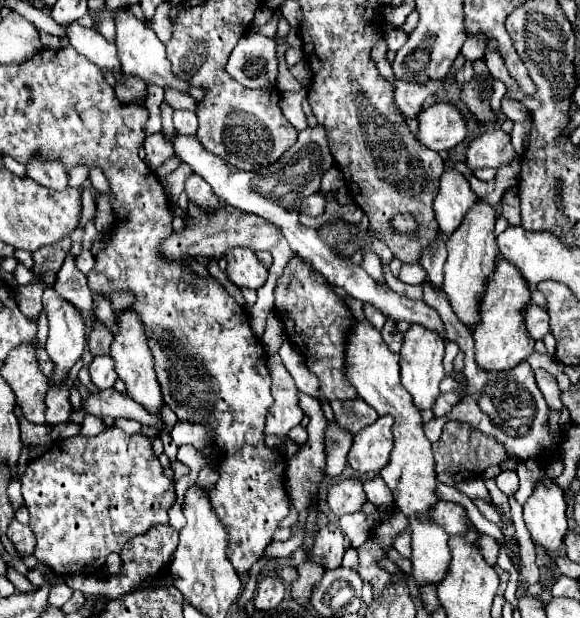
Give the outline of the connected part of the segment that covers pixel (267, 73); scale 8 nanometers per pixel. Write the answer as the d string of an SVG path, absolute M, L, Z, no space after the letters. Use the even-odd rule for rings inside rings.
M246 32L228 56L228 74L246 88L272 86L278 76L276 42L260 32Z

